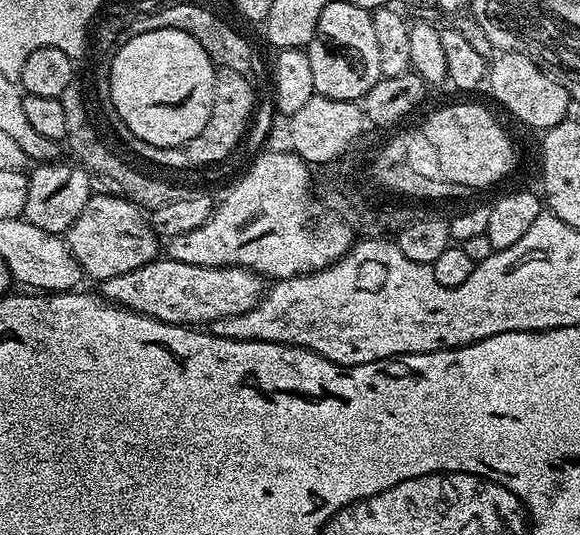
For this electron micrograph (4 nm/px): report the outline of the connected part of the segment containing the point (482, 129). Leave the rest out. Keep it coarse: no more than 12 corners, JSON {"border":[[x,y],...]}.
{"border":[[481,104],[432,111],[449,176],[475,190],[513,168],[513,144]]}

